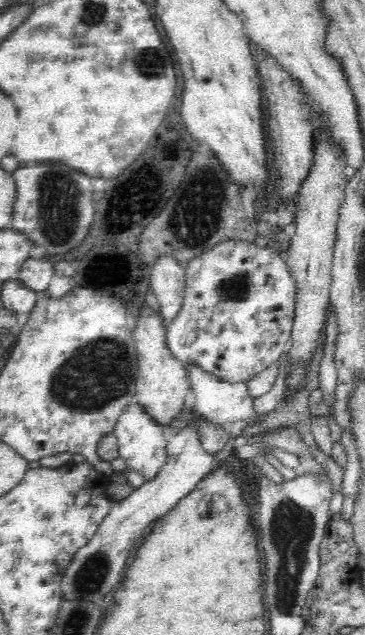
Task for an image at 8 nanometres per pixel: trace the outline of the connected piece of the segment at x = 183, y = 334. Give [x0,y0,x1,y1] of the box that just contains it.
[164,240,295,382]

